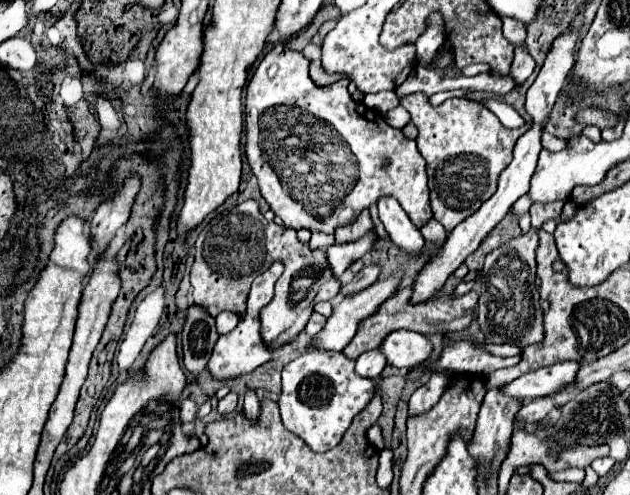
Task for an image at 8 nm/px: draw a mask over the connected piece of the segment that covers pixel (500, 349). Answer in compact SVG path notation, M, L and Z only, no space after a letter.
M500 343L500 345L488 345L488 351L492 351L494 355L500 355L500 357L508 357L508 355L518 355L522 349L516 345Z

